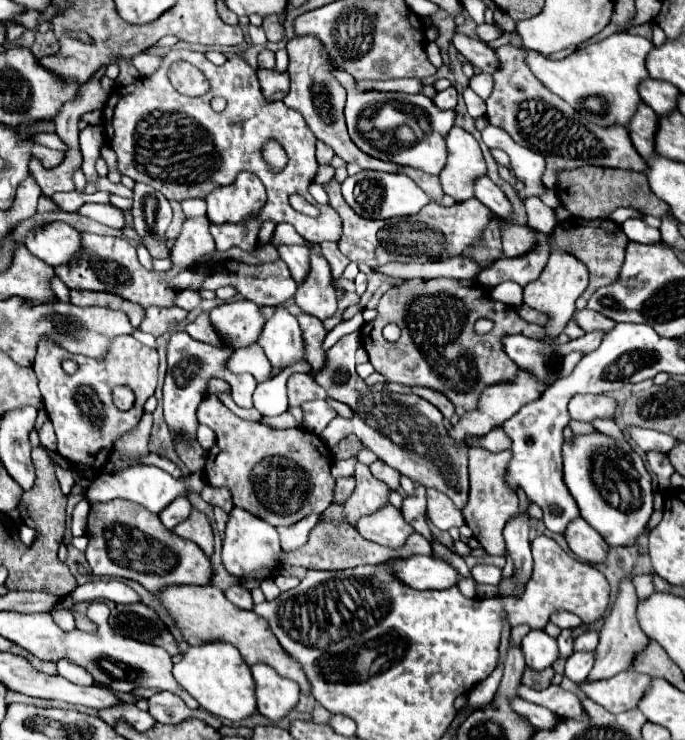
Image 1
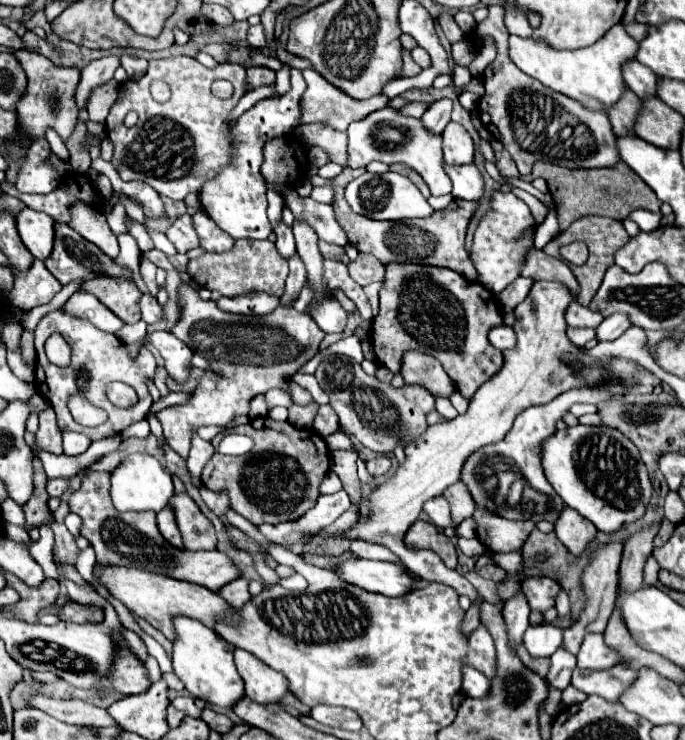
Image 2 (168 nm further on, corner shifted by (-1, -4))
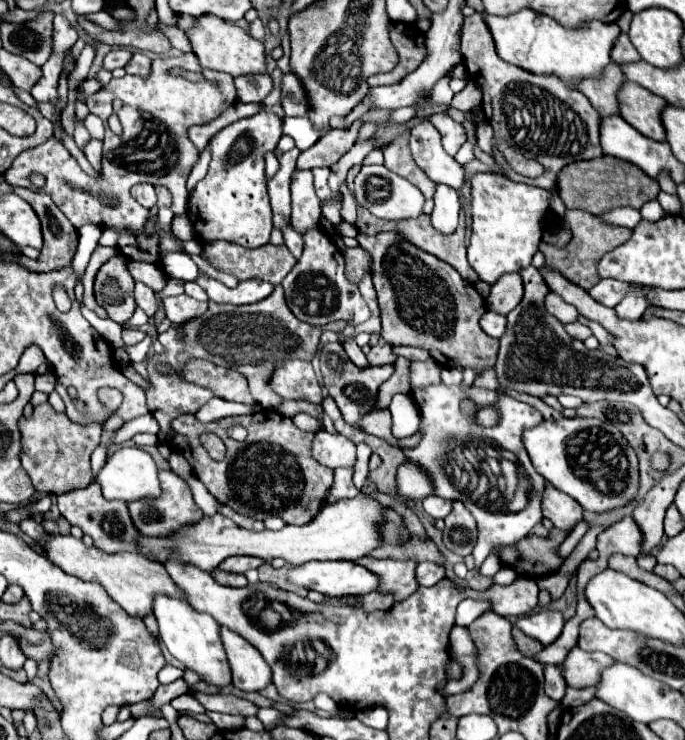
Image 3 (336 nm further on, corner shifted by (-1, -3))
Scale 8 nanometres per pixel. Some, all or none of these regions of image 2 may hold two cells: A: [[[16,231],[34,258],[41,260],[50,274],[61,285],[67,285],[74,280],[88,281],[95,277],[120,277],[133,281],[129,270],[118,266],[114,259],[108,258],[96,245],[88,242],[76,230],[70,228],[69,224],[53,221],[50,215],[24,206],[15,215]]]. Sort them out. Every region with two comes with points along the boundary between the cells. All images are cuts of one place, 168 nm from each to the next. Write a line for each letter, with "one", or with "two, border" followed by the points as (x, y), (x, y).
A: two, border (54, 221), (51, 252), (42, 260)

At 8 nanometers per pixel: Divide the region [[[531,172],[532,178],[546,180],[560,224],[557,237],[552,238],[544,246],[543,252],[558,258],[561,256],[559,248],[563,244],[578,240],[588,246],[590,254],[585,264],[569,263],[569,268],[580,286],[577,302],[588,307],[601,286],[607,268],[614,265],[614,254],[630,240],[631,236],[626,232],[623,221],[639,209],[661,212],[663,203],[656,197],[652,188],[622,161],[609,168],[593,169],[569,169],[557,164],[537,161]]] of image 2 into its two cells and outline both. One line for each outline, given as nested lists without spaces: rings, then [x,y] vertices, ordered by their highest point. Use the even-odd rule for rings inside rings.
[[[537,161],[531,172],[532,178],[543,178],[548,184],[560,224],[558,235],[563,234],[572,222],[585,216],[602,216],[624,221],[632,212],[639,209],[661,212],[663,203],[656,197],[656,193],[622,161],[609,168],[593,169],[569,169],[557,164]]]
[[[590,215],[578,218],[578,220],[572,222],[570,227],[568,227],[563,234],[552,238],[550,242],[544,246],[543,252],[548,256],[558,258],[561,256],[559,254],[559,248],[563,246],[563,244],[573,243],[575,240],[585,242],[590,252],[587,259],[588,261],[581,265],[569,263],[569,268],[580,286],[577,302],[582,306],[588,307],[592,298],[596,292],[598,292],[598,288],[601,286],[607,268],[614,265],[614,254],[616,254],[616,251],[622,248],[624,244],[627,244],[630,237],[624,228],[623,221],[615,220],[615,218]]]

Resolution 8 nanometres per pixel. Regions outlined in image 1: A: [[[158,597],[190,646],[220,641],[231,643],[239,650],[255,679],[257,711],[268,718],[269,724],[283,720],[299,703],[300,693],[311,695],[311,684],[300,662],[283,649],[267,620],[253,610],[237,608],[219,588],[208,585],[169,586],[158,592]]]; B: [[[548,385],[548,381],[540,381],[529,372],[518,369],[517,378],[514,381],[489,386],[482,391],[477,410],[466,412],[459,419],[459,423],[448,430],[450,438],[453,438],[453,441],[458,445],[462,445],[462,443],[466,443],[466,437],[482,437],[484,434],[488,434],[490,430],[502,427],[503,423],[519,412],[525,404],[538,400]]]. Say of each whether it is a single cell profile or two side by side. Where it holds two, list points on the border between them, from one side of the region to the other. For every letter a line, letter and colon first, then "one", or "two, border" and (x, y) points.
A: two, border (250, 666), (259, 662), (270, 665), (280, 675), (292, 680), (298, 686), (300, 692)
B: one

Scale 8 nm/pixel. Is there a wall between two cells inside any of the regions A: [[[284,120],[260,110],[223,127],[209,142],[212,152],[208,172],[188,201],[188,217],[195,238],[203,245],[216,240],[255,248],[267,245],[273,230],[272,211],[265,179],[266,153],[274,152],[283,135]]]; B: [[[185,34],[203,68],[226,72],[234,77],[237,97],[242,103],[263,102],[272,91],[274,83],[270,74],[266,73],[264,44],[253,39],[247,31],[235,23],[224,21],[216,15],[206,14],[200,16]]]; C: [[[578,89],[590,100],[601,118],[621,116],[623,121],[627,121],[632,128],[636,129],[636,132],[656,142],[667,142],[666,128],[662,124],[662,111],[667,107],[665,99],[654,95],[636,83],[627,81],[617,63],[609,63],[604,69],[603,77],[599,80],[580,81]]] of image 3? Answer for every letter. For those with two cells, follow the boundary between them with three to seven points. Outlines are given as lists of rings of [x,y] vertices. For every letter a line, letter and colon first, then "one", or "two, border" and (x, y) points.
A: one
B: two, border (266, 74), (247, 73), (239, 74), (234, 78)
C: two, border (626, 80), (617, 93), (620, 115)

